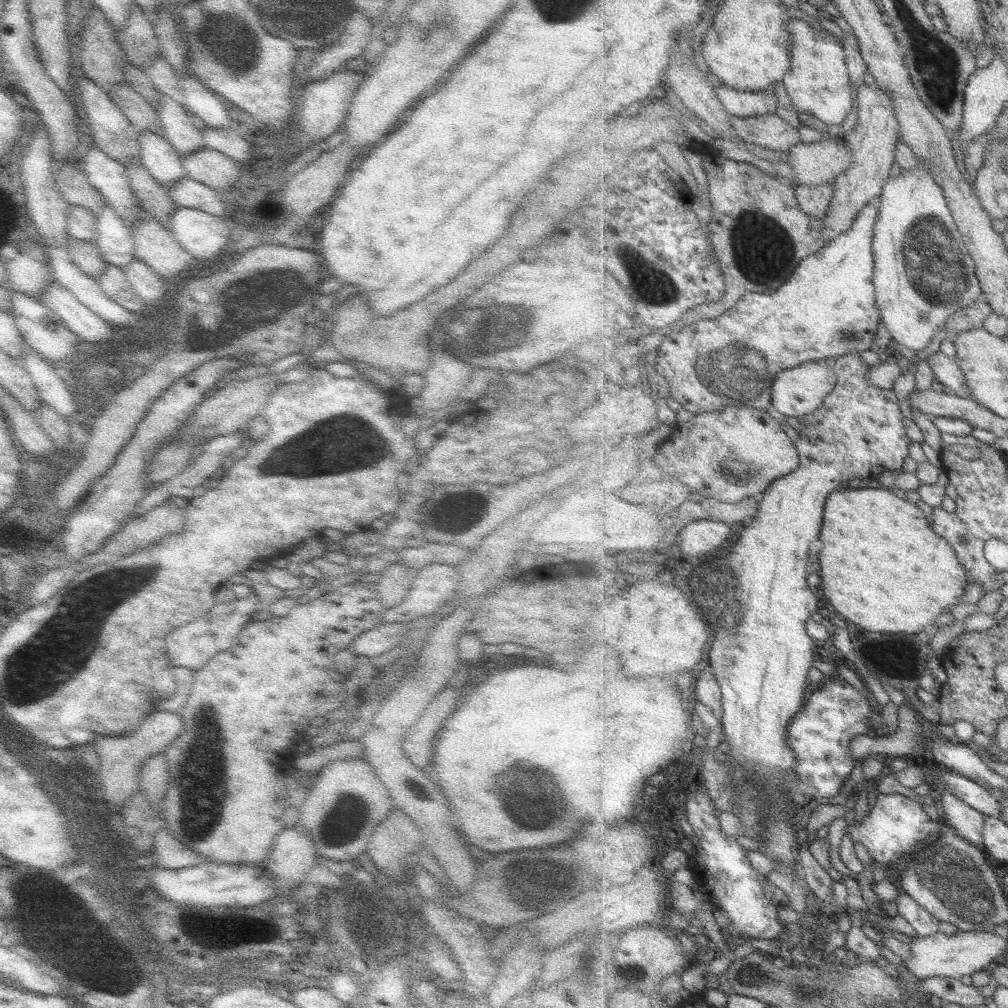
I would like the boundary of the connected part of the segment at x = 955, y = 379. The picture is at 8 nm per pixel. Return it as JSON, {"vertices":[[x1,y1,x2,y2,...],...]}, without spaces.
{"vertices":[[937,352,928,358,928,362,932,364,931,368,935,370,936,378,946,385,950,392,962,398,975,398,973,390,968,384,966,371,960,368,960,364,956,362,955,358]]}

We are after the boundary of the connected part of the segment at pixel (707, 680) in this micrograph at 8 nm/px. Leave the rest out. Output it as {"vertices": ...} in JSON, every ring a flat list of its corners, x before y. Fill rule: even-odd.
{"vertices":[[711,665,701,673,695,673,695,680,694,690,692,690,694,698,709,707,721,721,725,714,723,691]]}

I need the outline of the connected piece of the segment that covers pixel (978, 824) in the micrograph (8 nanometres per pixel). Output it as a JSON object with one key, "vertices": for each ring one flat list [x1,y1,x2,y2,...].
{"vertices":[[954,793,943,794,943,822,976,846,985,844,986,816]]}

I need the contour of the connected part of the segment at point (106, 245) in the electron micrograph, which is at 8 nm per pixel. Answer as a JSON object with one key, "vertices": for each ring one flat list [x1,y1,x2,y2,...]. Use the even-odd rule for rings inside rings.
{"vertices":[[106,204,100,210,96,227,97,246,100,247,107,263,124,269,137,258,132,228,122,221,110,205]]}

